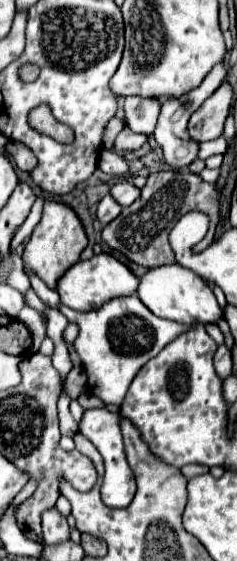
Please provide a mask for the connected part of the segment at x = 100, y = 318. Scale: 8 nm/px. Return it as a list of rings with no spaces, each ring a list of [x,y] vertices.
[[[134,294],[112,298],[110,302],[104,302],[100,308],[90,312],[78,312],[66,306],[60,306],[60,312],[68,318],[68,322],[78,324],[80,334],[74,342],[74,348],[88,376],[88,390],[106,404],[120,404],[138,370],[160,350],[164,350],[170,340],[196,326],[196,322],[180,324],[154,316]]]

